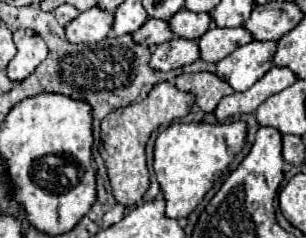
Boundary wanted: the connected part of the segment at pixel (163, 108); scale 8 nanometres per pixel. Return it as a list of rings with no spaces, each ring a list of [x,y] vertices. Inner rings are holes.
[[[163,81],[163,83],[157,83],[143,101],[117,109],[101,121],[101,141],[103,141],[101,153],[109,169],[113,195],[119,203],[123,203],[125,207],[133,207],[141,203],[151,183],[151,175],[147,171],[147,159],[145,159],[145,145],[149,141],[149,135],[159,125],[169,125],[173,123],[173,119],[185,117],[193,109],[193,105],[195,105],[193,93],[179,91],[173,83]]]

